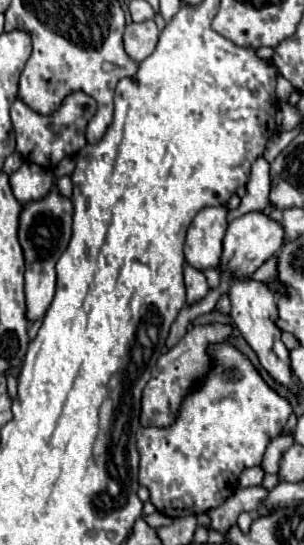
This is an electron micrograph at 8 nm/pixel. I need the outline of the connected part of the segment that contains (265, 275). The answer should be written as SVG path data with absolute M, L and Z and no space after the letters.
M271 257L263 267L259 267L251 279L259 279L259 281L265 281L269 283L275 291L279 291L279 283L275 283L275 257Z

